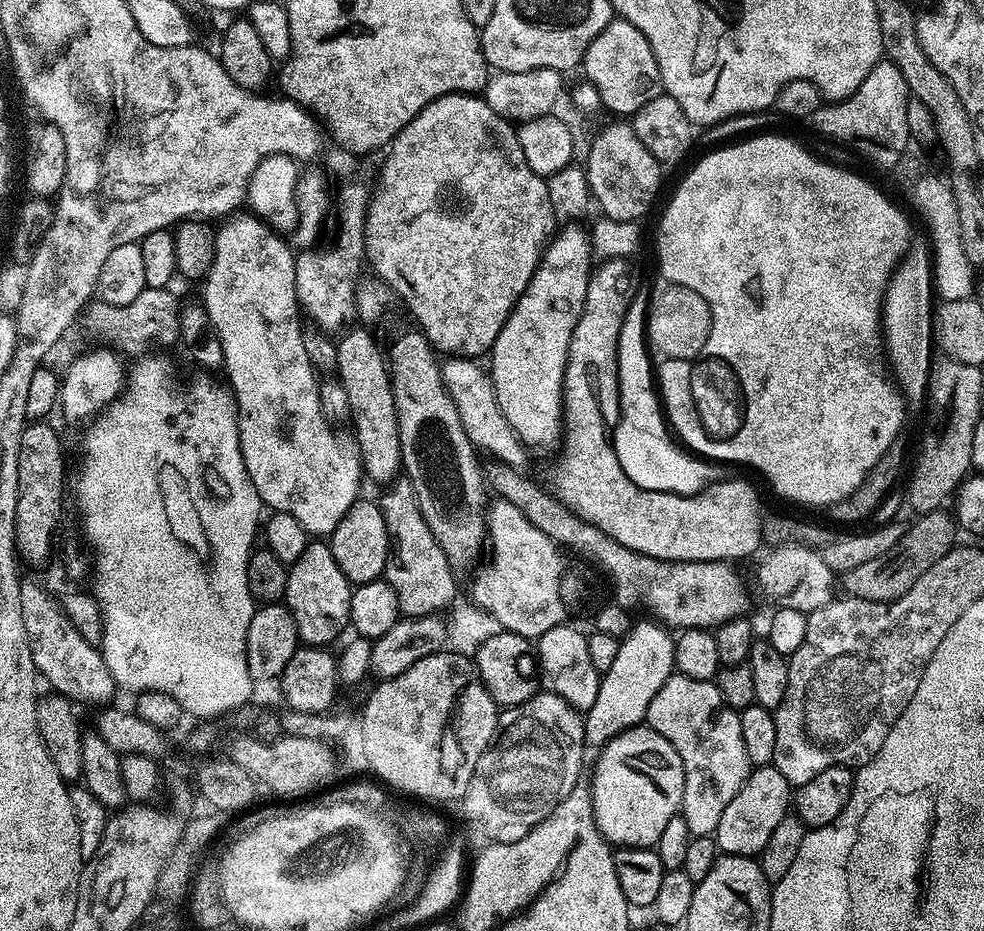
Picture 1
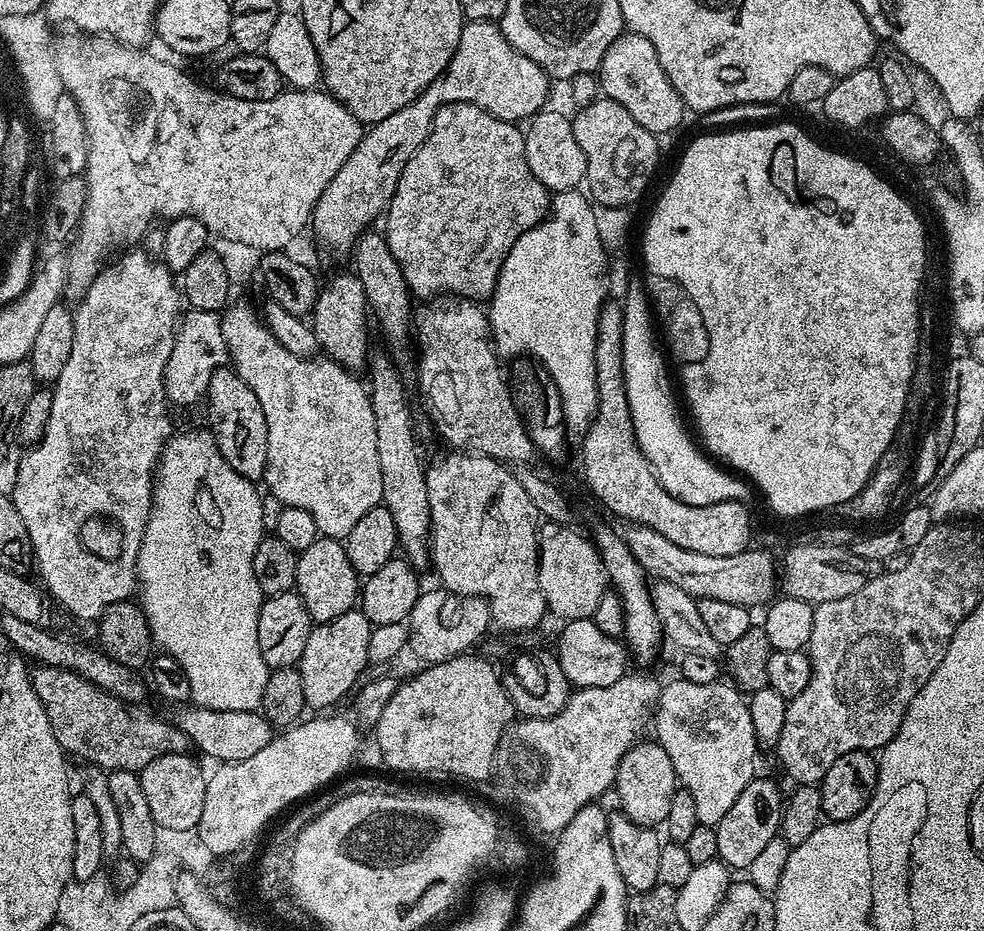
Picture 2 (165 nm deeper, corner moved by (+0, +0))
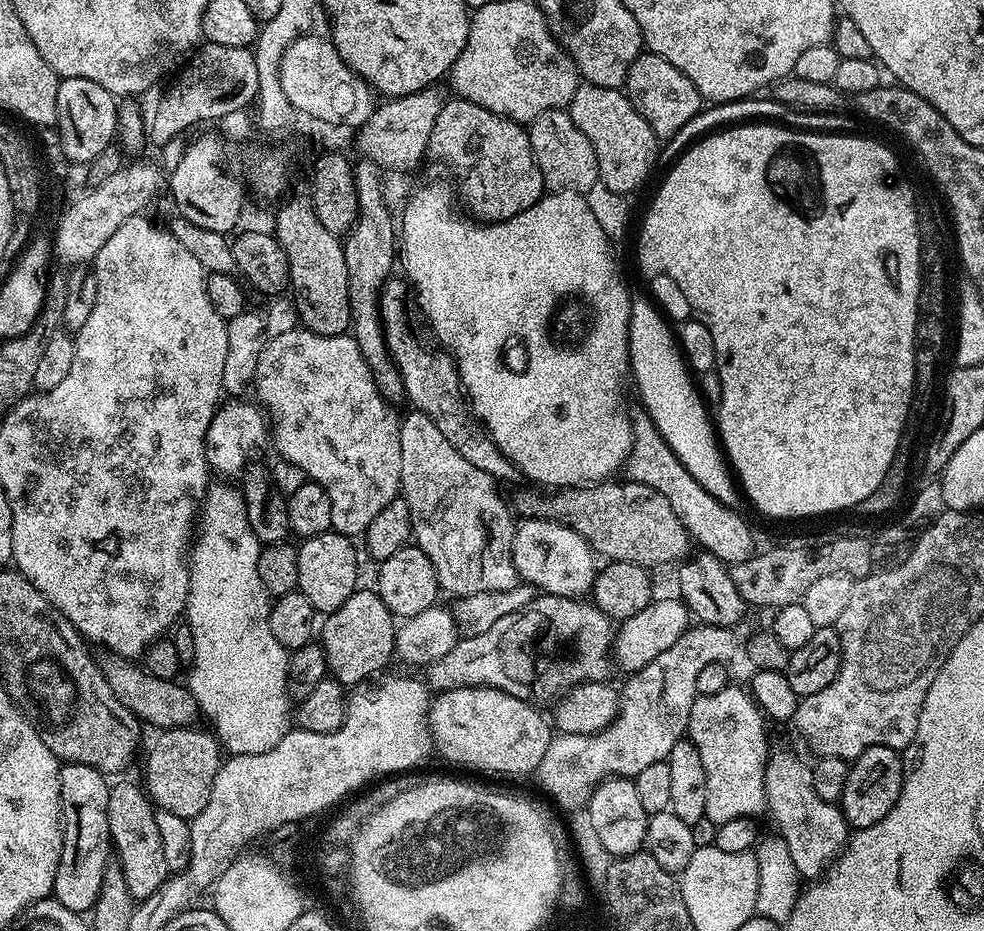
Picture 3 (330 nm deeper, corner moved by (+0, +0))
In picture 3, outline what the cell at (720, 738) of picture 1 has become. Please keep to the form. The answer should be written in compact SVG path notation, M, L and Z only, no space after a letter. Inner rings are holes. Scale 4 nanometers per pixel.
M730 686L726 690L718 690L718 694L697 696L690 710L686 736L698 746L698 754L702 754L702 767L706 770L706 816L717 826L734 818L756 818L759 812L765 811L764 771L770 755L767 726L764 713L745 689L743 692Z

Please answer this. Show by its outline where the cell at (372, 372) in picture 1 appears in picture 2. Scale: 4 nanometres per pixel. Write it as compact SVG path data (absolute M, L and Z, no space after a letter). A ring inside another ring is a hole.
M351 271L323 281L316 293L316 304L310 313L310 323L323 355L344 370L363 369L370 359L368 352L368 324L370 328L370 309L364 297L362 282Z

